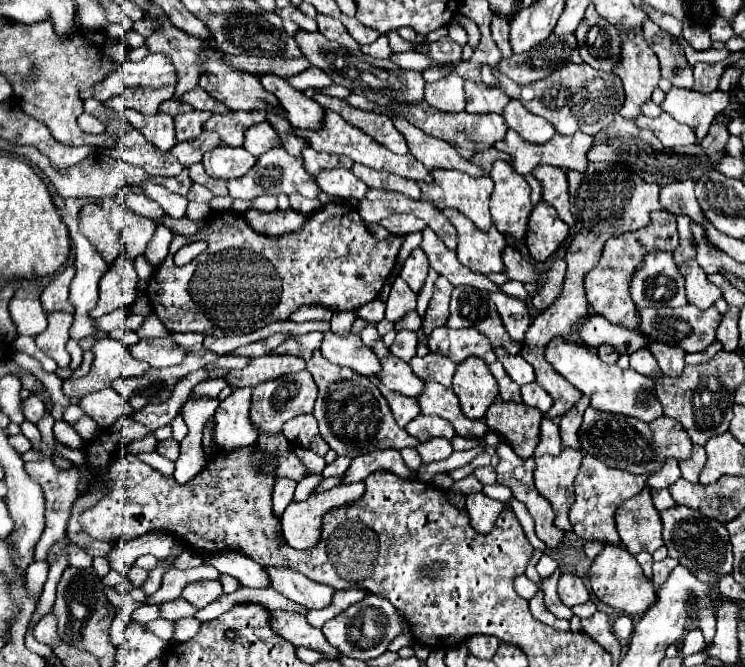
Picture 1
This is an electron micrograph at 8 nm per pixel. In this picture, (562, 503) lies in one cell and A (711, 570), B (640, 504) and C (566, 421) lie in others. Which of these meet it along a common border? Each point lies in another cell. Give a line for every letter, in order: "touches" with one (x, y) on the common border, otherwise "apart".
A: apart
B: apart
C: touches (571, 447)

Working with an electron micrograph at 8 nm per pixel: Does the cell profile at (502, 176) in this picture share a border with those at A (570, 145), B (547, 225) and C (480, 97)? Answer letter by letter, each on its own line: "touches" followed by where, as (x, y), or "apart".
A: touches (516, 171)
B: touches (527, 224)
C: apart

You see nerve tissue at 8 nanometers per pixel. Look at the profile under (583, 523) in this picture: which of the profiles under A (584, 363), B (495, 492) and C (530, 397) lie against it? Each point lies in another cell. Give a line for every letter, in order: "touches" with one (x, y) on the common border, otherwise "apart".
A: apart
B: apart
C: apart

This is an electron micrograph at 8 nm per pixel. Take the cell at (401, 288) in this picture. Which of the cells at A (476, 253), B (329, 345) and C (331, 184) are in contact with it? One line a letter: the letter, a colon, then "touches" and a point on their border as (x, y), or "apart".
A: apart
B: apart
C: apart

